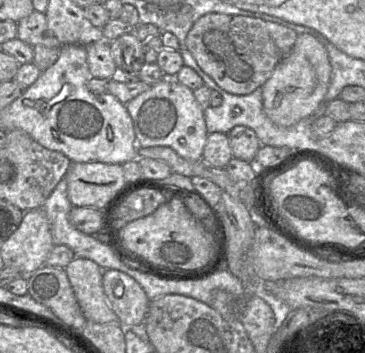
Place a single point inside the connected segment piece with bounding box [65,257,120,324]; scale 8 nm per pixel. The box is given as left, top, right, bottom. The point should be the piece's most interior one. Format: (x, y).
(85, 276)

